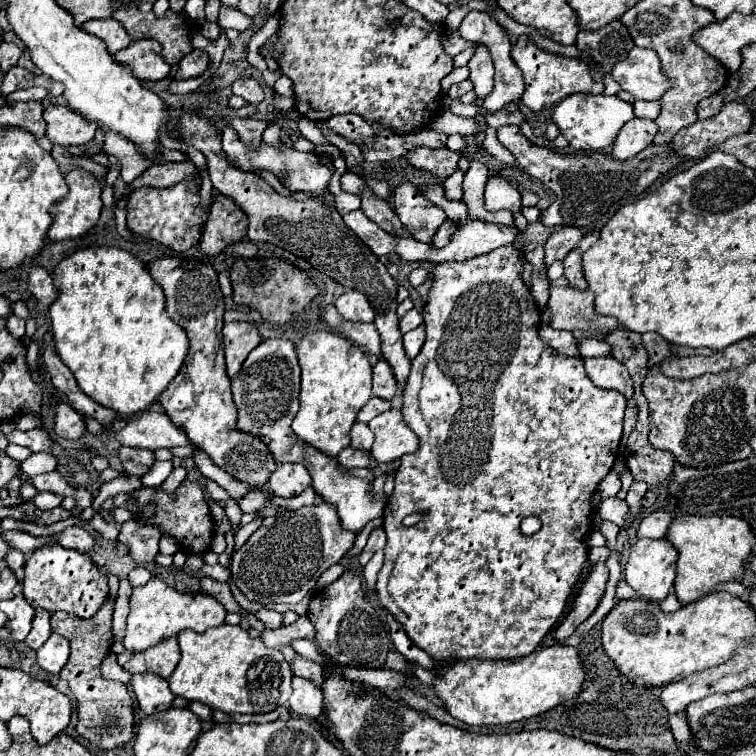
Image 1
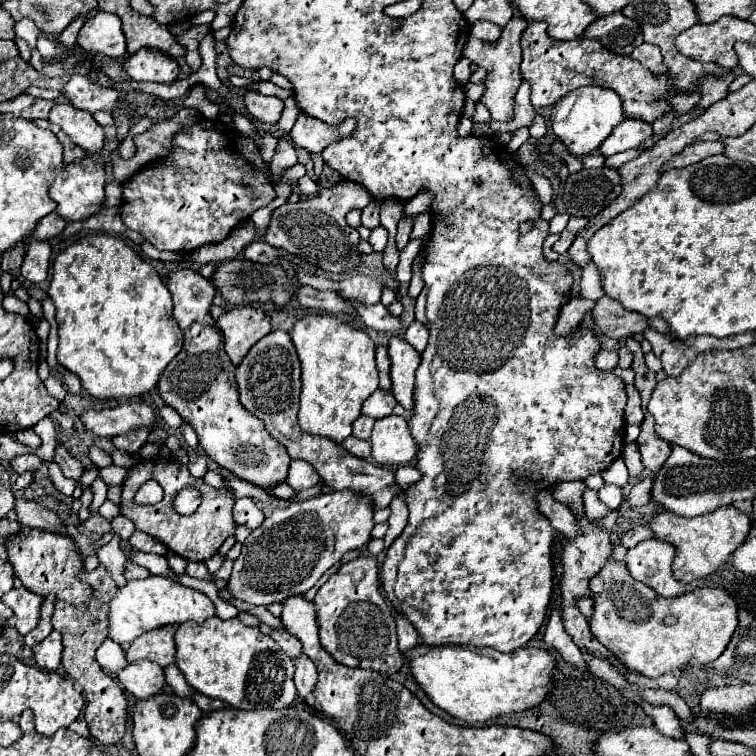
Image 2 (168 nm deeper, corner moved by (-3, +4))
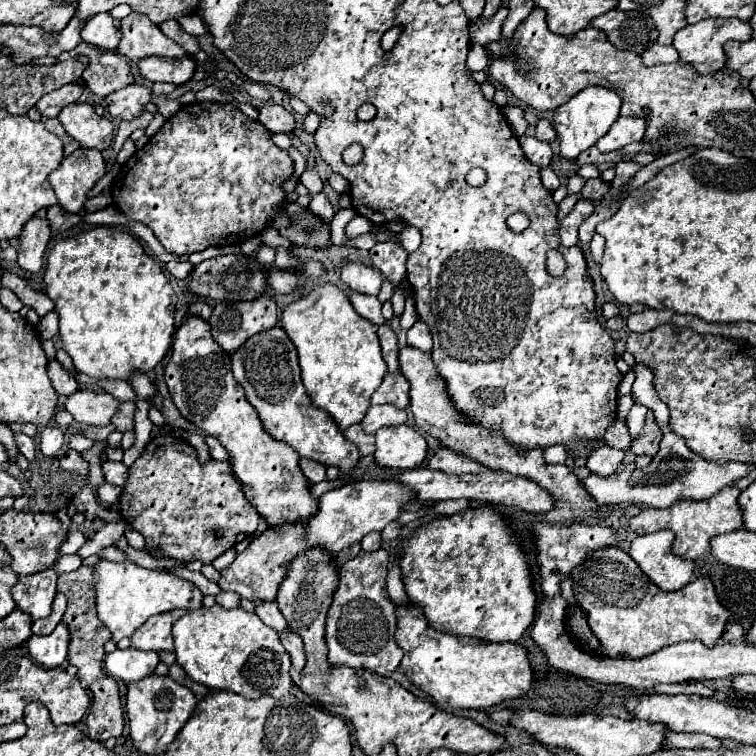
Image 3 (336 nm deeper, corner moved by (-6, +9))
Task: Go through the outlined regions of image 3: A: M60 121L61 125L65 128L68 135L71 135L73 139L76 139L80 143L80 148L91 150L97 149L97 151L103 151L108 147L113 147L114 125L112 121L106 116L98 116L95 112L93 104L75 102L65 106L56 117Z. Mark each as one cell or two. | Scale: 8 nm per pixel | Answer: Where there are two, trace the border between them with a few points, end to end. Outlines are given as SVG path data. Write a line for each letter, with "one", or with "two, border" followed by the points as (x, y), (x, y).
A: one

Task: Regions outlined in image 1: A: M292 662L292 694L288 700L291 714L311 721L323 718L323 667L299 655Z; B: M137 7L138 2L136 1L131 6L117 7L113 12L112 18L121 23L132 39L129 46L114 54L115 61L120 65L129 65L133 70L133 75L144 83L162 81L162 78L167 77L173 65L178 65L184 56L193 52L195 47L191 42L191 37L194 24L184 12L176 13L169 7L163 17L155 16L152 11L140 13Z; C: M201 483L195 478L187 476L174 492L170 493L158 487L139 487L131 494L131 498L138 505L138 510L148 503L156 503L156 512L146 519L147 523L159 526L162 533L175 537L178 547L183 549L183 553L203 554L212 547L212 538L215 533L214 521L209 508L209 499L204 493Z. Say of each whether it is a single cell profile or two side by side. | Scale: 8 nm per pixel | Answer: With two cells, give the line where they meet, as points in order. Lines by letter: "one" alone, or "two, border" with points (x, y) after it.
A: two, border (292, 677), (297, 675), (308, 679), (321, 689)
B: two, border (132, 41), (145, 36), (154, 39), (161, 47), (162, 57), (171, 66)
C: one

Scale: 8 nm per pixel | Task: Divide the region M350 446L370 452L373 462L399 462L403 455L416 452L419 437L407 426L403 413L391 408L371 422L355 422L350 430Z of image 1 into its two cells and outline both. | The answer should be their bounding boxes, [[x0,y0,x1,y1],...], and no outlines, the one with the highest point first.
[[368,408,419,464],[350,422,374,452]]

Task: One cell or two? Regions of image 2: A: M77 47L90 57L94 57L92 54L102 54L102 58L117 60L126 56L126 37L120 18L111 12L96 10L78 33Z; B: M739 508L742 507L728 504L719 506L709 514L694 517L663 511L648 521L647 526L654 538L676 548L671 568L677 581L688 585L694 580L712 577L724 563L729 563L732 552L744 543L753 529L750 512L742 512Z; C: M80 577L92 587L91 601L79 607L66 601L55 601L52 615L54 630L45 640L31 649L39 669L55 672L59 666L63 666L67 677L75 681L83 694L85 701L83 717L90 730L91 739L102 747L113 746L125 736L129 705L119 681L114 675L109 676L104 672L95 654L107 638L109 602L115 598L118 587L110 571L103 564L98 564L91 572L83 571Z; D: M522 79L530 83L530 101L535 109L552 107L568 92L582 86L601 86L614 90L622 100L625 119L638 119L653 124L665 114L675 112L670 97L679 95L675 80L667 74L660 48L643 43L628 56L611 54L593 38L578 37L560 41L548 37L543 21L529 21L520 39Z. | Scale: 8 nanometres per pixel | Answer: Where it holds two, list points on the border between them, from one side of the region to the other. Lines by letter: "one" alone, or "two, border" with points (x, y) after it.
A: one
B: one
C: two, border (54, 630), (61, 635), (61, 664)
D: two, border (630, 56), (656, 74), (666, 73)

